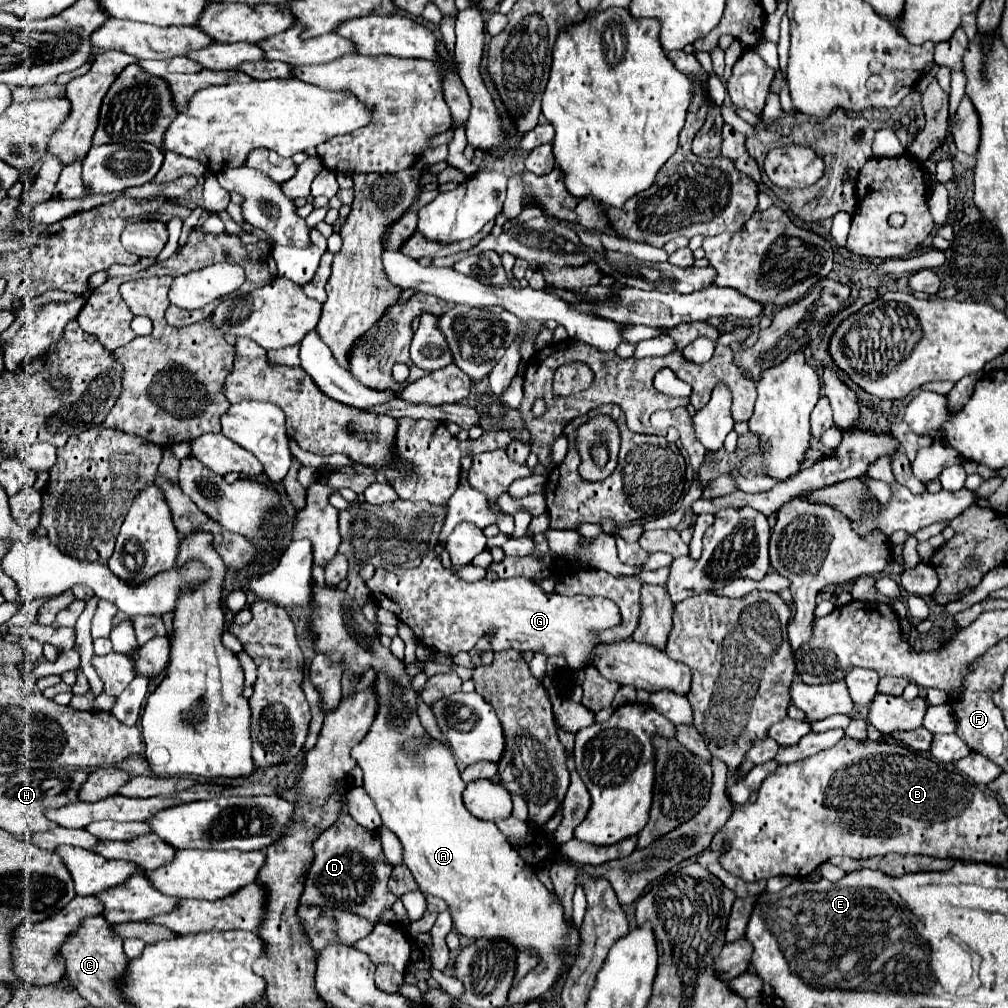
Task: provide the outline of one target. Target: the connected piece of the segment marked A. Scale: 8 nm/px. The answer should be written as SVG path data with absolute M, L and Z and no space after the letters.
M316 587L316 591L314 591L314 605L312 605L312 615L310 615L310 619L312 619L312 627L314 627L314 631L316 631L316 637L318 637L318 639L316 639L316 649L322 651L322 653L326 653L326 655L330 655L330 657L332 657L332 663L344 661L344 667L350 669L352 675L364 673L364 671L370 669L370 667L378 671L378 679L376 679L376 689L378 689L378 715L376 715L376 719L374 719L370 731L368 731L368 735L352 749L352 757L358 761L358 765L360 765L362 771L364 771L364 789L366 789L368 795L374 799L374 805L376 805L376 809L378 809L378 813L380 813L380 817L382 817L382 823L384 823L390 831L394 831L394 833L398 835L398 839L400 839L400 843L402 843L402 847L404 847L404 863L406 863L406 867L412 871L412 875L414 875L414 879L416 879L416 883L418 883L418 889L420 889L424 895L434 895L434 897L440 897L440 899L446 901L448 911L450 911L450 915L452 915L452 921L456 923L456 931L458 931L460 935L464 935L464 937L468 937L468 939L474 939L474 941L480 939L480 937L490 939L490 941L506 941L506 943L512 945L518 953L522 953L522 951L534 951L534 953L540 957L538 965L520 981L520 985L514 987L514 989L510 989L510 995L508 995L508 1001L510 1001L510 1003L526 1003L526 1001L534 1001L534 999L546 995L550 989L554 989L554 987L568 975L568 969L572 969L572 965L574 965L574 961L576 961L576 957L578 957L578 951L580 951L580 931L578 931L576 923L574 923L572 919L564 919L564 907L560 907L560 899L554 895L554 891L548 891L548 887L538 879L538 875L536 875L534 869L528 869L528 865L524 865L522 857L516 853L516 849L510 845L510 841L500 833L500 829L498 829L492 821L480 821L480 819L476 819L476 817L462 805L462 791L464 791L466 783L462 781L460 769L458 769L458 765L456 765L456 759L454 759L454 755L446 749L446 745L442 745L440 741L430 741L418 755L408 755L408 753L402 751L402 745L404 745L406 739L410 739L410 737L422 737L422 735L426 733L426 731L422 729L420 719L418 719L418 713L416 713L416 695L418 695L418 693L412 691L412 687L410 687L410 677L404 673L404 663L398 661L398 659L390 653L390 649L382 647L382 643L376 639L376 631L374 631L372 625L366 621L366 617L362 615L362 609L356 605L356 601L352 601L350 597L346 597L344 591L336 591L336 589L332 589L332 587L326 587L326 589L318 589L318 587Z

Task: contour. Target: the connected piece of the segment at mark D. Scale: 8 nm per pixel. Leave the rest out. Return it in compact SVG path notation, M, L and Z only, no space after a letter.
M340 813L336 825L328 827L314 841L314 859L306 873L306 883L304 883L304 893L300 897L300 905L324 905L328 909L348 909L350 913L356 913L372 923L378 923L382 913L388 911L400 899L398 895L390 893L390 889L386 885L390 875L392 875L392 865L386 861L386 857L382 853L380 833L358 825L348 813Z

